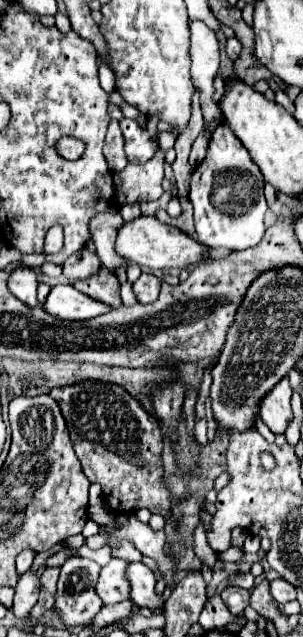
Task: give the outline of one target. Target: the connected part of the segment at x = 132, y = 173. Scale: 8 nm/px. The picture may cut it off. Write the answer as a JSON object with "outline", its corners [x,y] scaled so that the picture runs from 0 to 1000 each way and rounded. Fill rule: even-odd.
{"outline":[[[521,237],[502,250],[469,259],[416,259],[389,284],[376,284],[376,319],[403,322],[462,322],[475,316],[521,312],[541,281],[541,237]]]}

